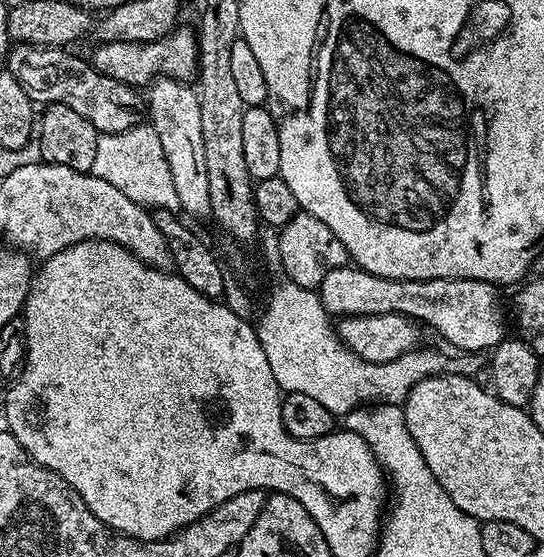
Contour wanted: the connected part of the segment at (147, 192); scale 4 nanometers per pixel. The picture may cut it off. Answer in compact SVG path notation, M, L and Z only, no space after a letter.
M145 123L119 133L100 134L97 156L91 173L107 183L112 183L119 191L128 195L138 205L147 209L179 209L179 200L174 190L168 160L161 148L155 129Z

